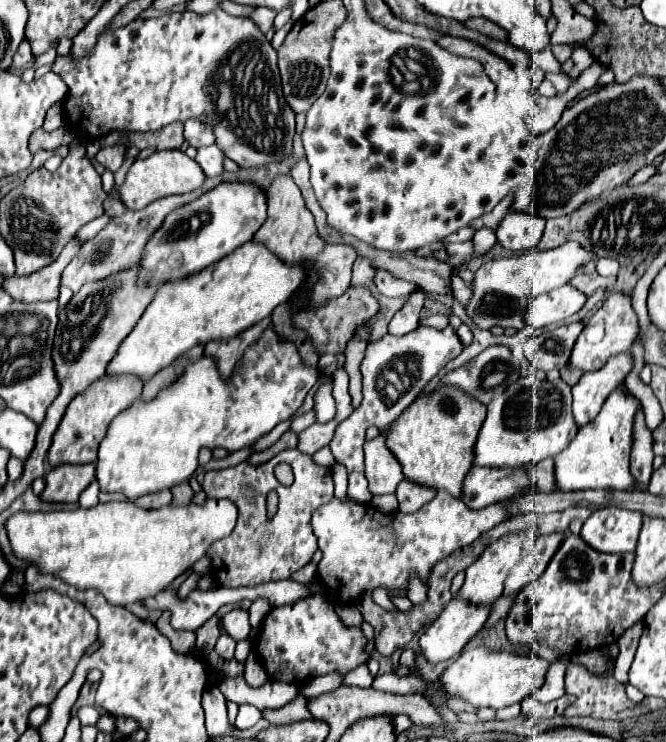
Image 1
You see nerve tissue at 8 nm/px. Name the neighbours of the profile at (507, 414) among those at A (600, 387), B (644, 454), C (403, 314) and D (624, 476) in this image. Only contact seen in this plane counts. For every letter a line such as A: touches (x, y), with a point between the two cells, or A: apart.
A: touches (571, 409)
B: apart
C: apart
D: touches (567, 444)

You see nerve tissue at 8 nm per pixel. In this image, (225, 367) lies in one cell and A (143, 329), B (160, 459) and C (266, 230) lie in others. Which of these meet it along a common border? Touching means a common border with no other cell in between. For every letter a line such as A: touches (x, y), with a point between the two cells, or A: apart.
A: touches (236, 335)
B: touches (236, 363)
C: apart

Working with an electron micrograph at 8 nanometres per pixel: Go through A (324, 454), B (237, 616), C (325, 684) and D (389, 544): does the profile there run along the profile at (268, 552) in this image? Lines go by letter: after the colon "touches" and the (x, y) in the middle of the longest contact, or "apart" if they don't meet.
A: touches (319, 464)
B: apart
C: apart
D: touches (311, 524)

